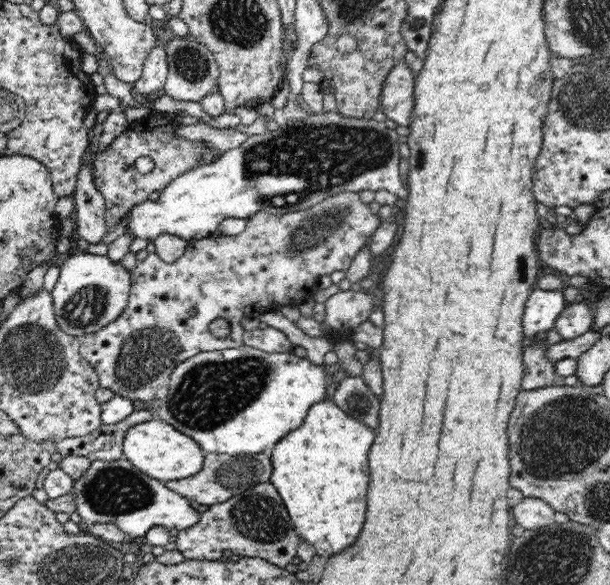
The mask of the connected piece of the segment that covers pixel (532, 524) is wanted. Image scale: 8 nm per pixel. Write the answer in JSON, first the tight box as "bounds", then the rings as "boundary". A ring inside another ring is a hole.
{"bounds":[512,498,555,530],"boundary":[[[524,498],[512,508],[518,525],[525,530],[536,530],[555,523],[555,511],[541,499]]]}

